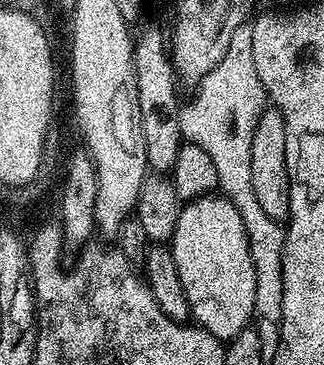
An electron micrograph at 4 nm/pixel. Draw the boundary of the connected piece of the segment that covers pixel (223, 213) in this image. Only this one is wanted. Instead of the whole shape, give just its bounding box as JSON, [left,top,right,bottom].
[169,195,257,343]

